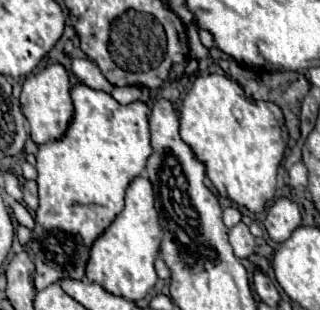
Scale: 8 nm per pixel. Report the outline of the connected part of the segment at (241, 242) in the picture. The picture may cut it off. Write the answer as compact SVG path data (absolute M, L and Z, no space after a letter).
M246 223L234 225L234 227L228 231L228 235L230 235L230 245L232 245L236 257L246 259L246 257L250 257L250 255L254 253L254 249L256 249L256 239L254 239L254 235L250 233L250 229L246 227Z

